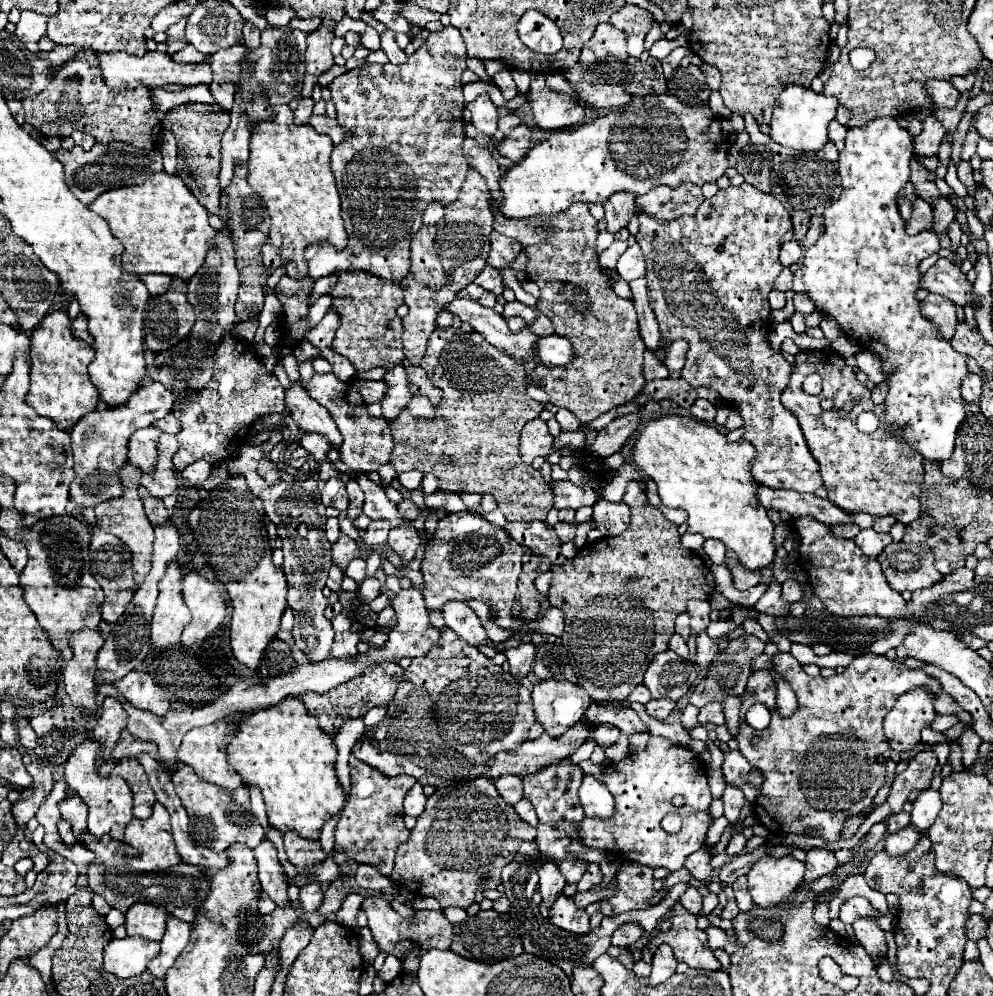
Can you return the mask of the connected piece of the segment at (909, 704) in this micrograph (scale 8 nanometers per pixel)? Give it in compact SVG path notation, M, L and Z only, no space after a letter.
M916 688L896 700L896 706L884 718L884 734L894 752L902 754L920 742L922 728L930 726L936 716L932 696L924 688Z

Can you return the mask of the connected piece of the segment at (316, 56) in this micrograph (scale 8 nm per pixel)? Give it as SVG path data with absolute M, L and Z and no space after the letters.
M320 26L308 34L308 40L306 40L308 48L304 54L304 58L306 58L306 76L304 76L304 86L302 86L304 98L312 96L316 78L334 64L334 56L330 52L332 38L334 38L334 32L332 32L332 28L326 28L326 26Z

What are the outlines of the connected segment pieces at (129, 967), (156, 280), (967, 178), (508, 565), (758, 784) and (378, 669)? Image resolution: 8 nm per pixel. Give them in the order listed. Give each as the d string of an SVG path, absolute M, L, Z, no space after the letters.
M126 936L122 940L110 940L104 946L102 972L114 974L118 978L132 978L146 970L148 960L158 956L158 942L142 940L140 936Z
M146 274L146 276L142 276L142 280L144 280L148 292L152 296L156 296L156 294L162 294L162 292L166 292L170 288L172 278L164 276L164 274Z
M960 162L958 164L958 180L964 184L964 186L968 186L968 194L970 196L974 196L976 194L976 182L974 182L974 178L972 178L972 166L970 166L970 162Z
M458 512L442 518L438 522L436 536L424 546L422 596L428 610L442 610L442 606L450 600L464 602L468 598L476 598L498 610L498 626L512 628L512 606L504 604L514 602L518 577L522 571L521 560L523 554L528 552L530 550L526 546L518 544L502 528L490 524L478 514Z
M738 750L724 754L722 774L730 786L736 786L744 792L748 802L756 802L758 790L762 788L762 776Z
M382 662L382 664L374 666L374 668L368 668L360 676L354 676L354 680L342 682L340 686L332 688L326 694L308 692L308 694L300 694L300 698L302 698L302 704L306 706L306 710L310 710L310 714L318 720L318 726L328 736L334 738L348 718L362 718L370 708L390 704L390 700L394 698L396 688L398 688L398 684L402 682L402 676L404 676L404 670L398 664L394 664L394 662Z

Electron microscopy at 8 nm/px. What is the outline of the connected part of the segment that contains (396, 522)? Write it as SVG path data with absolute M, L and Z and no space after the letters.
M358 476L358 484L360 488L364 490L366 494L366 500L364 500L364 514L372 520L388 520L392 528L398 528L398 526L406 526L410 524L410 520L406 520L394 502L390 502L384 494L384 488L380 484L374 484L372 480L368 480L366 476Z

